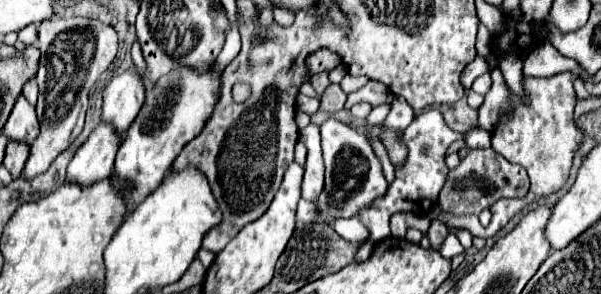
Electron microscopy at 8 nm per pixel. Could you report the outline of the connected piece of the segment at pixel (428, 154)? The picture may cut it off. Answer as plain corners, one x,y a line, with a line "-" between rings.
428,110
428,112
414,118
414,122
404,130
404,144
410,150
406,164
396,170
396,180
390,184
388,192
382,198
374,200
372,208
366,208
360,214
360,220
370,230
372,242
380,242
380,240
386,240
390,236
388,224
390,224
390,218
394,212
404,210
404,212
426,214
436,204
438,194
440,194
440,190
446,182
446,176
448,176
448,166
444,162
446,148
454,141
464,139
468,132
457,133
449,129
438,110

